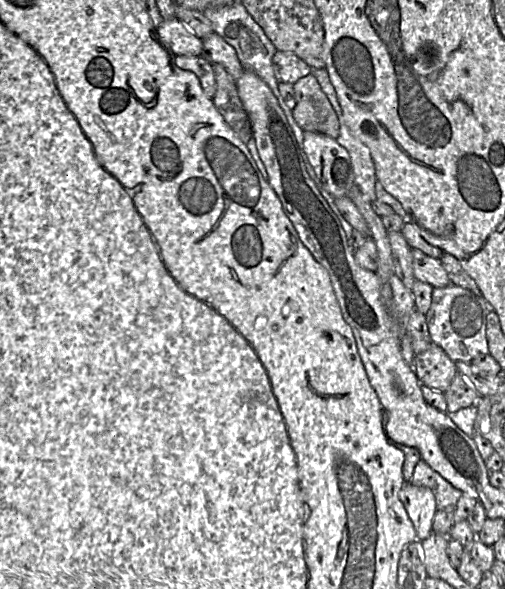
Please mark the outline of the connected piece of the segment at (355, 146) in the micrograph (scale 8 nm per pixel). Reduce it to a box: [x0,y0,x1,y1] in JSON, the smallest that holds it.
[335,124,376,203]

